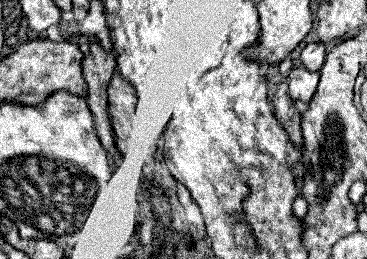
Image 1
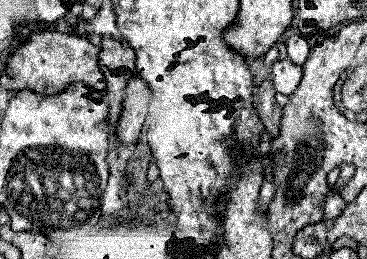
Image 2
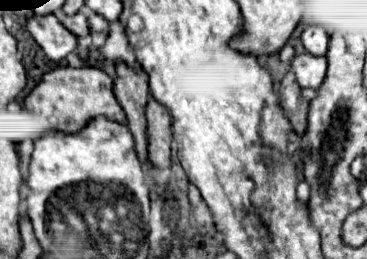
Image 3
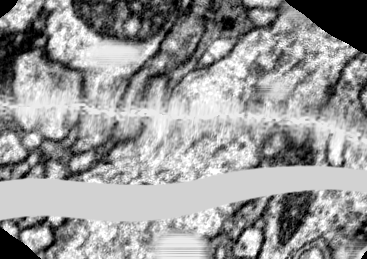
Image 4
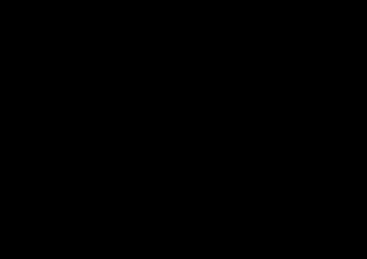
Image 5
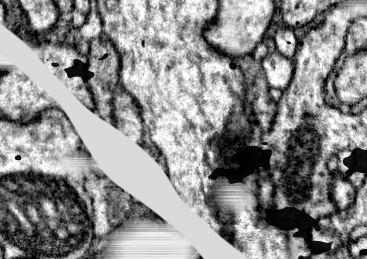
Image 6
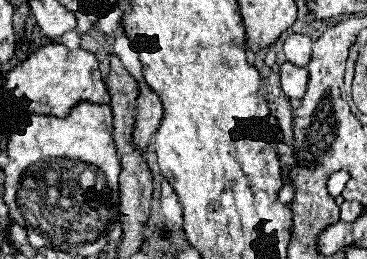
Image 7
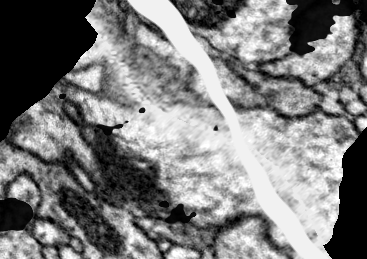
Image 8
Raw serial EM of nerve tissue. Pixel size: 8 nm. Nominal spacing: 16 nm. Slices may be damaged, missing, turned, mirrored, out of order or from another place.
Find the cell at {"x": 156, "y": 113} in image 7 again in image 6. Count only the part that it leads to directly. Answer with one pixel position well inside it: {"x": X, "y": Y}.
{"x": 129, "y": 119}

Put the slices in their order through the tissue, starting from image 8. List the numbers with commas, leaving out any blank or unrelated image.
8, 6, 2, 3, 1, 4, 7

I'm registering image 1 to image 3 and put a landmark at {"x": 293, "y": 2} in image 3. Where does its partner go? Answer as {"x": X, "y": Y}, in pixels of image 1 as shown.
{"x": 302, "y": 18}

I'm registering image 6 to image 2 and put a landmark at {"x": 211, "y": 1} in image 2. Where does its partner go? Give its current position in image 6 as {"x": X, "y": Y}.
{"x": 190, "y": 1}

